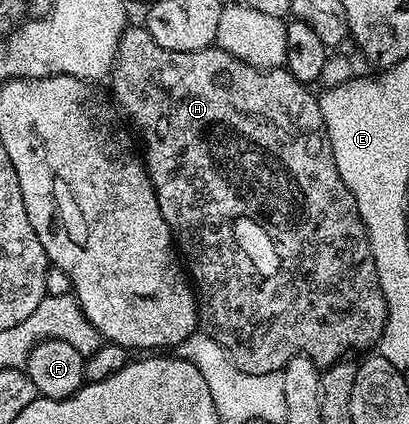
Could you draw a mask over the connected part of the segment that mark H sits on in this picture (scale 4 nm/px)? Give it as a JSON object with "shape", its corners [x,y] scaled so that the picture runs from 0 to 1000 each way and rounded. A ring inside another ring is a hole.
{"shape":[[[350,57],[313,59],[293,85],[291,120],[281,127],[269,184],[271,222],[284,241],[279,248],[301,250],[313,283],[340,304],[350,323],[345,370],[379,446],[394,509],[403,509],[413,528],[418,559],[472,667],[494,785],[540,811],[579,870],[611,882],[667,882],[685,870],[687,849],[724,844],[731,835],[760,844],[773,866],[797,868],[846,847],[856,825],[905,828],[914,818],[907,814],[934,788],[939,795],[946,778],[946,719],[932,689],[922,632],[912,623],[897,540],[873,500],[873,472],[863,472],[863,453],[853,453],[844,425],[834,425],[834,406],[824,406],[824,387],[790,304],[780,238],[768,219],[760,224],[751,215],[758,210],[743,196],[729,193],[697,160],[611,156],[523,104],[472,123],[406,118],[374,94],[374,85],[364,85]]]}

